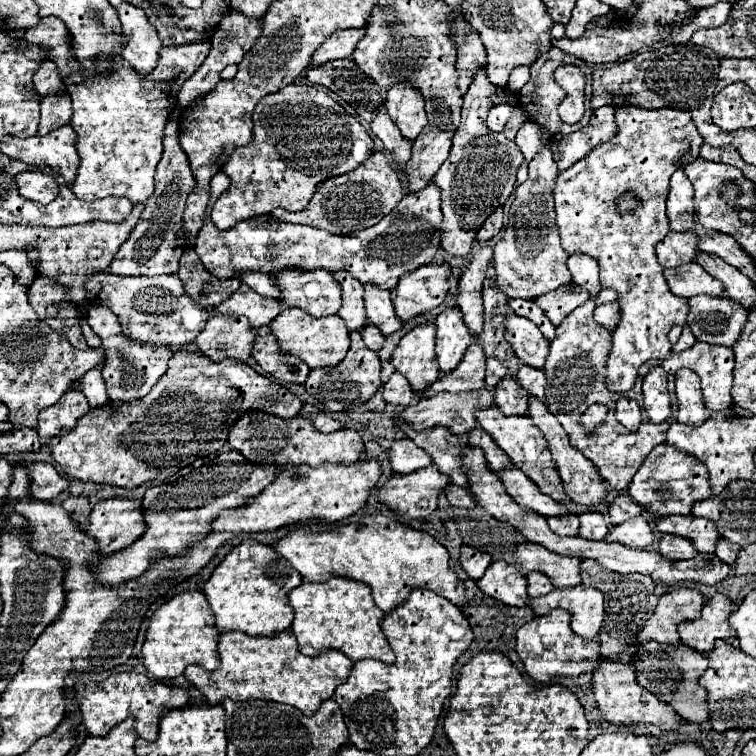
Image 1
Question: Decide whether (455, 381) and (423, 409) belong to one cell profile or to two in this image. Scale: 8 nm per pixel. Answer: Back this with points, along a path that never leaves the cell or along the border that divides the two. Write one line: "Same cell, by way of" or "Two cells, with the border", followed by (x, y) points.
Two cells, with the border (422, 396), (430, 397), (431, 395), (436, 395), (440, 392), (466, 393), (469, 391), (476, 391), (479, 389), (486, 388)

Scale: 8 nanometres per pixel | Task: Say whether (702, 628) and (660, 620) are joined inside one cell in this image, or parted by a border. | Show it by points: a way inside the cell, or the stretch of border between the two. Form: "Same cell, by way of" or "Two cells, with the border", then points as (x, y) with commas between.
Two cells, with the border (680, 643), (678, 626), (680, 626), (680, 624), (686, 623), (687, 621), (696, 621), (697, 619), (700, 619), (705, 600)

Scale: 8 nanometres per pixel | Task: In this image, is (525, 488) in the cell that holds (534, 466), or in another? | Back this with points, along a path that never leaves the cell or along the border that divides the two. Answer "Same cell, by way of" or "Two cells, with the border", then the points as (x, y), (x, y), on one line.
Two cells, with the border (512, 464), (523, 471), (553, 501), (568, 505)

